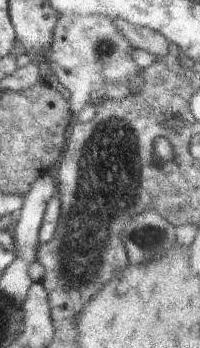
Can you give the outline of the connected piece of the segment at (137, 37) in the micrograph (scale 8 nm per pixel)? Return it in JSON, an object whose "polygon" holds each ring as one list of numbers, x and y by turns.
{"polygon":[[115,19,119,31,131,41,133,47,144,50,149,54,157,56,157,59,163,58,171,51,171,43,157,31,143,28,133,27,125,19]]}

